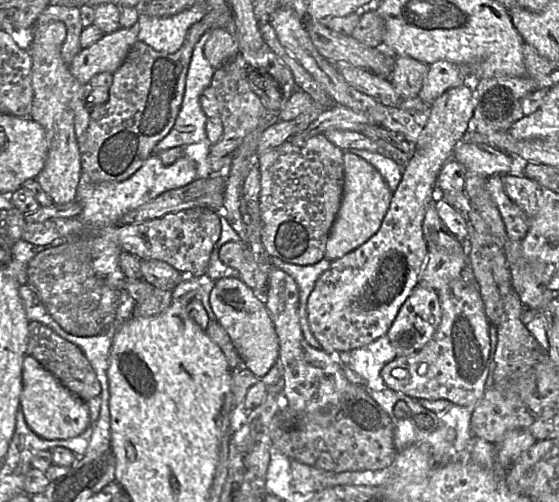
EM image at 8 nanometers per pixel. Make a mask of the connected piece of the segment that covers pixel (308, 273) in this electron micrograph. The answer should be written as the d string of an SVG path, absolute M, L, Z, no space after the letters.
M271 256L270 263L272 266L277 267L287 274L289 274L296 281L299 288L299 322L302 333L306 341L316 349L322 349L321 344L313 335L307 313L308 298L314 289L315 283L323 272L325 272L332 261L323 258L319 262L311 265L297 265L285 262L278 257Z

